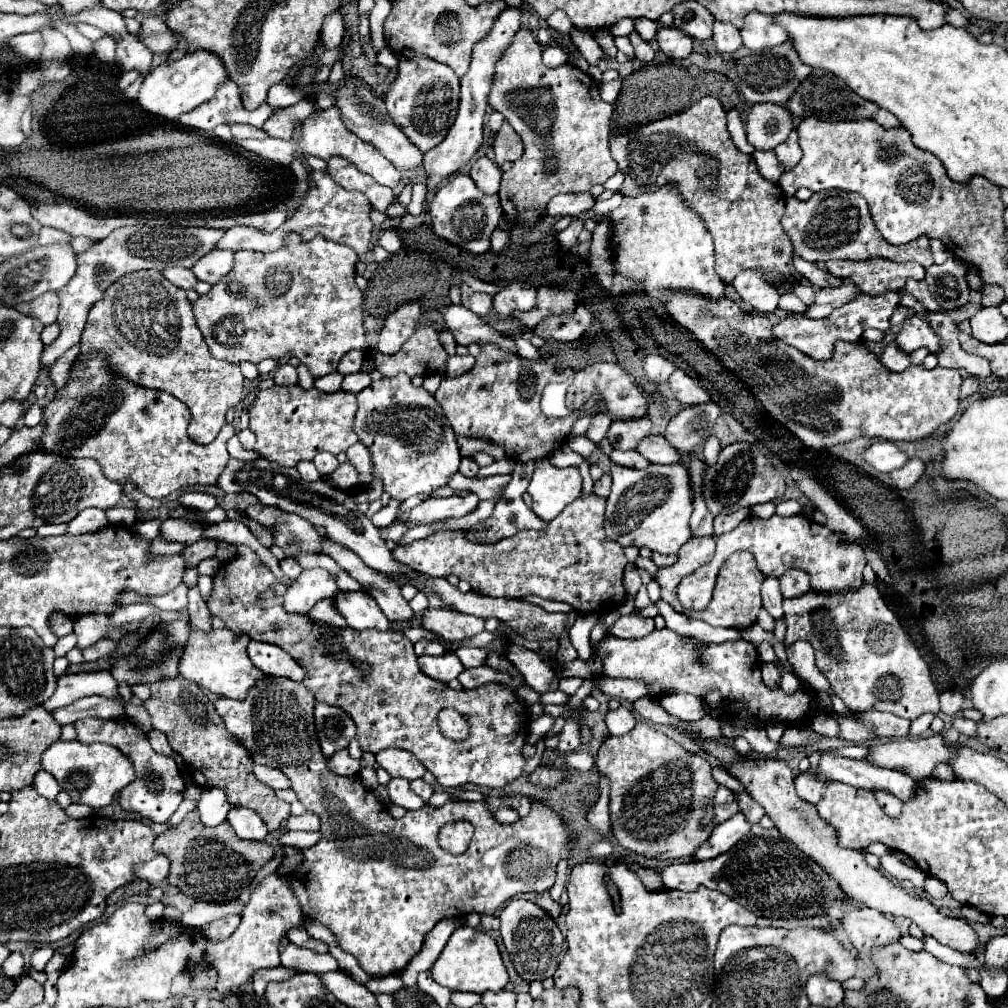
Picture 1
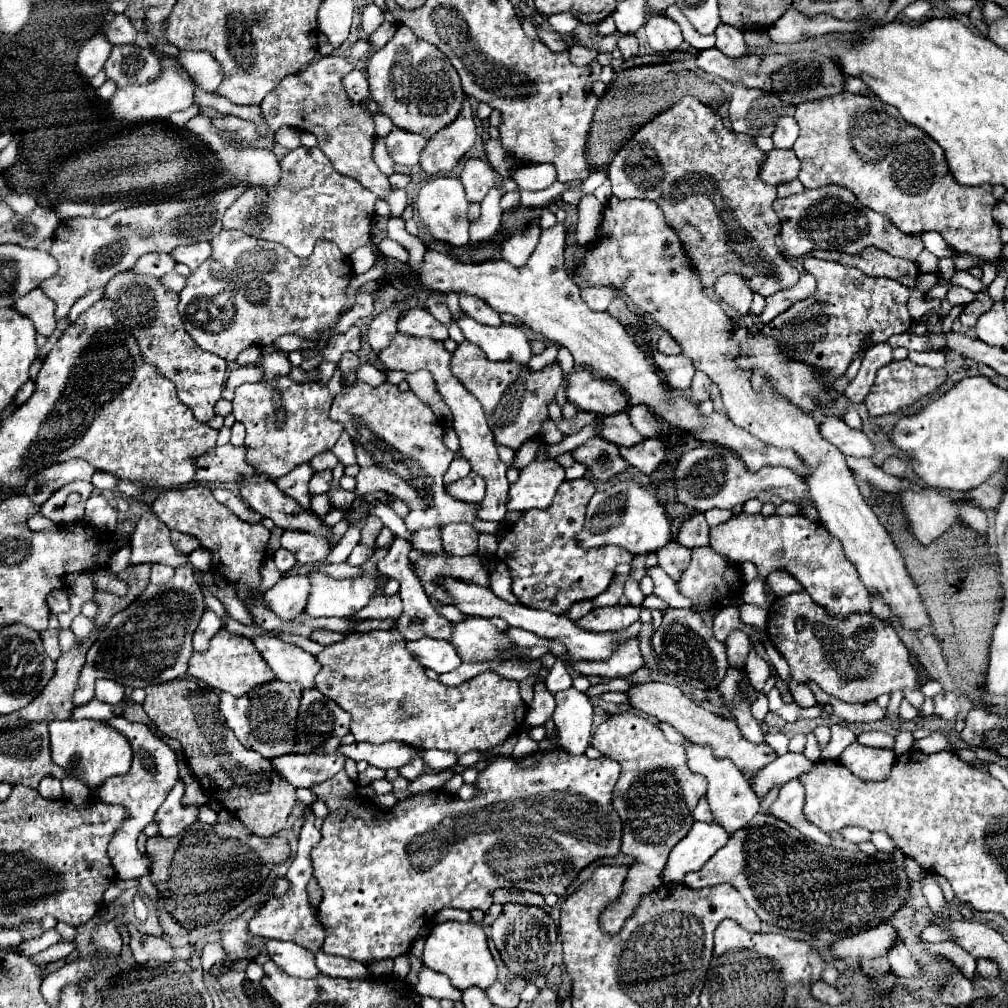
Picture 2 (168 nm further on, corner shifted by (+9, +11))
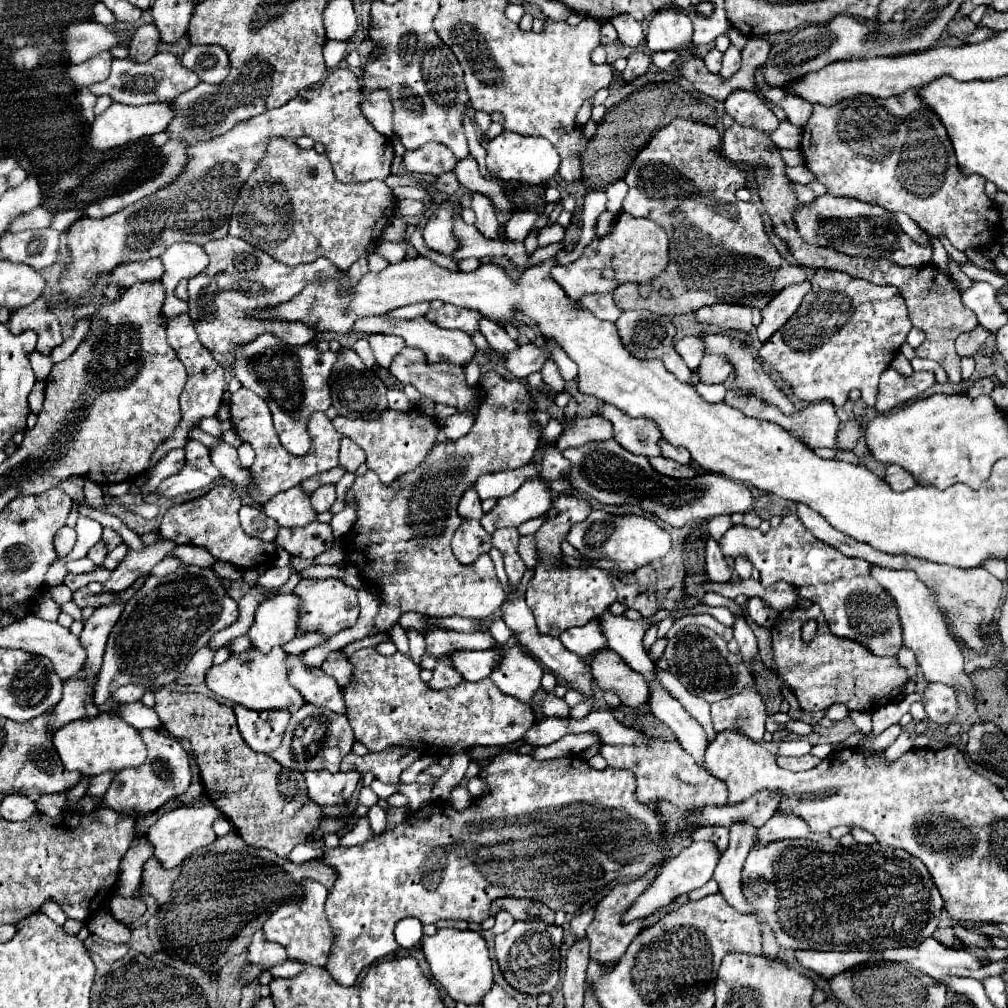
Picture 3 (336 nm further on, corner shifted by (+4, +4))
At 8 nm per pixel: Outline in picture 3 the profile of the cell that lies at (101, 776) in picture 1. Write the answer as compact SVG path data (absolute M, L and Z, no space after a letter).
M104 707L98 711L96 717L86 717L86 719L78 719L72 721L68 725L64 725L62 729L58 729L52 735L52 743L64 763L66 769L74 769L80 771L86 777L92 775L100 775L106 771L122 771L128 767L140 767L148 755L146 745L140 737L140 731L134 729L132 725L128 725L120 715L118 715L118 707Z

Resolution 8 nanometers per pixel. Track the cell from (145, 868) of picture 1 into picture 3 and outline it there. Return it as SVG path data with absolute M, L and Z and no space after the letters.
M144 729L140 731L140 735L148 747L146 763L118 773L118 789L126 797L110 797L110 789L104 795L106 807L114 807L116 811L134 811L136 817L160 809L168 799L180 797L190 787L190 757L182 743L176 737L164 735L154 729Z

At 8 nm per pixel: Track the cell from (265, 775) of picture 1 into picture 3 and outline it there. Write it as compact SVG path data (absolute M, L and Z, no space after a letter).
M306 771L306 785L308 785L308 795L314 799L318 805L344 805L346 799L352 797L354 789L358 787L362 775L358 771Z

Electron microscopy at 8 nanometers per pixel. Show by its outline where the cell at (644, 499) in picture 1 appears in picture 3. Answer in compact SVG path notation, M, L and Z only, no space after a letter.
M602 509L592 511L582 523L576 523L568 531L568 543L588 559L610 559L622 573L632 573L646 563L662 559L670 551L670 535L648 517L616 517Z

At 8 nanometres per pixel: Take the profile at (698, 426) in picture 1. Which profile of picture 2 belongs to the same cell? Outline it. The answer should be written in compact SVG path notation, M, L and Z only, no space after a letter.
M695 372L693 384L691 384L691 402L693 402L693 404L705 402L705 400L709 398L711 384L713 384L713 382L709 380L709 376L705 376L703 372Z

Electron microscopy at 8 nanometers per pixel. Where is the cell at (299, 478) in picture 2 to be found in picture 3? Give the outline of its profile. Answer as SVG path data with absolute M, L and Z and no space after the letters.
M300 487L274 495L274 499L266 503L264 513L276 519L280 527L302 527L316 521L316 513L310 507L310 497L306 497Z

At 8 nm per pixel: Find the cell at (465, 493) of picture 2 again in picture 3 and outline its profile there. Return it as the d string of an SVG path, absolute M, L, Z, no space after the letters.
M524 465L514 471L502 471L502 473L490 473L482 475L476 483L476 493L480 499L500 499L506 495L512 495L522 483L530 479L538 479L540 471L534 465Z

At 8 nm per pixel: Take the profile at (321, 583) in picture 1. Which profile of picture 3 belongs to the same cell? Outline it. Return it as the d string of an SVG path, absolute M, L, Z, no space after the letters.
M276 595L258 605L254 613L254 623L250 625L248 637L252 649L270 653L272 647L284 645L296 637L298 625L298 597L296 595Z

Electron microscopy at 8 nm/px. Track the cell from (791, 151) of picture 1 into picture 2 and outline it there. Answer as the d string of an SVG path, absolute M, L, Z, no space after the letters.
M783 116L777 122L777 128L775 128L775 132L773 132L771 138L773 138L775 148L793 148L797 136L799 136L797 122L791 116Z

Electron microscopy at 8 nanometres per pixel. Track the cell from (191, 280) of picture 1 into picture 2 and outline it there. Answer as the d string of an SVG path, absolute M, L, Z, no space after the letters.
M145 254L133 266L133 270L135 272L141 272L141 274L151 274L151 276L161 278L161 276L173 272L175 266L177 266L177 262L173 260L171 254Z

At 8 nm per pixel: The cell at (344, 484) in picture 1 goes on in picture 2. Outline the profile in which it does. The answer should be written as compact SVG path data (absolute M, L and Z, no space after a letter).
M321 470L321 472L315 472L311 482L309 482L309 490L313 494L325 494L329 488L331 488L331 482L333 482L333 474L331 470Z

